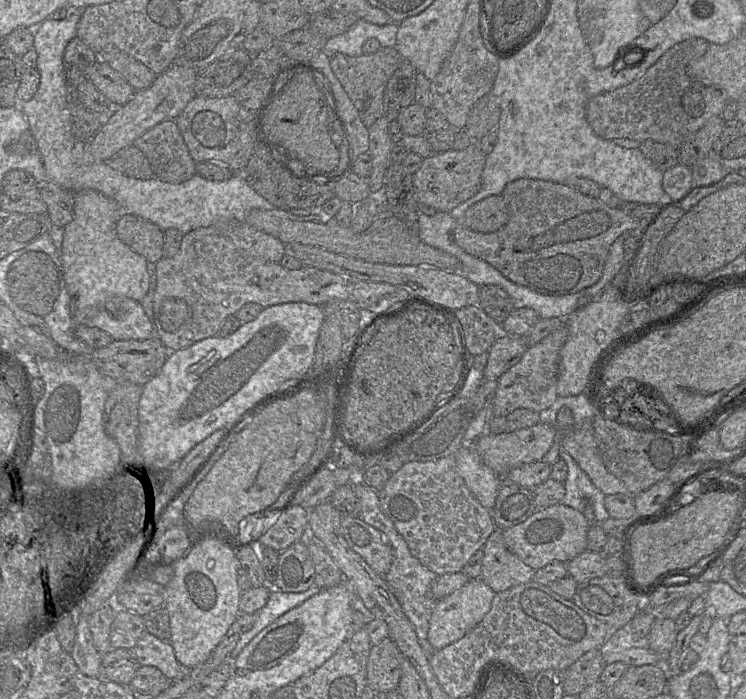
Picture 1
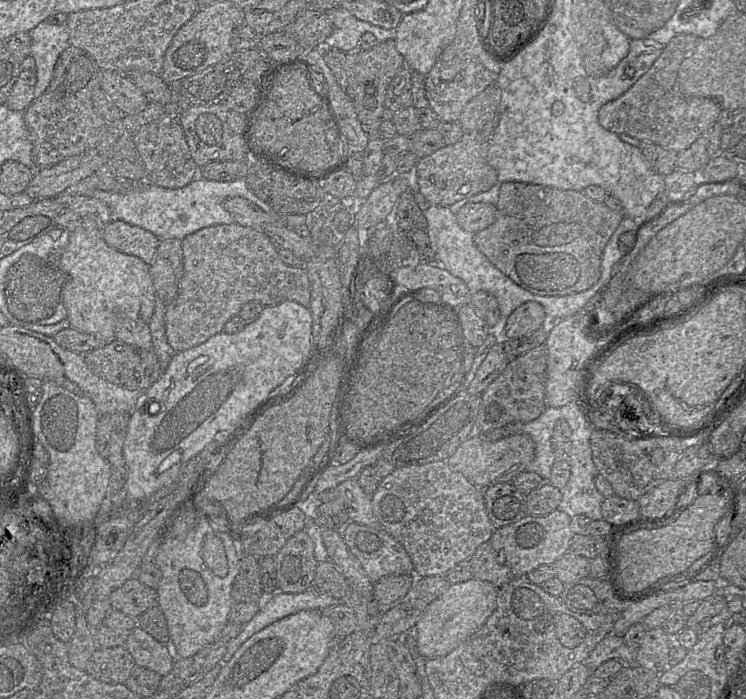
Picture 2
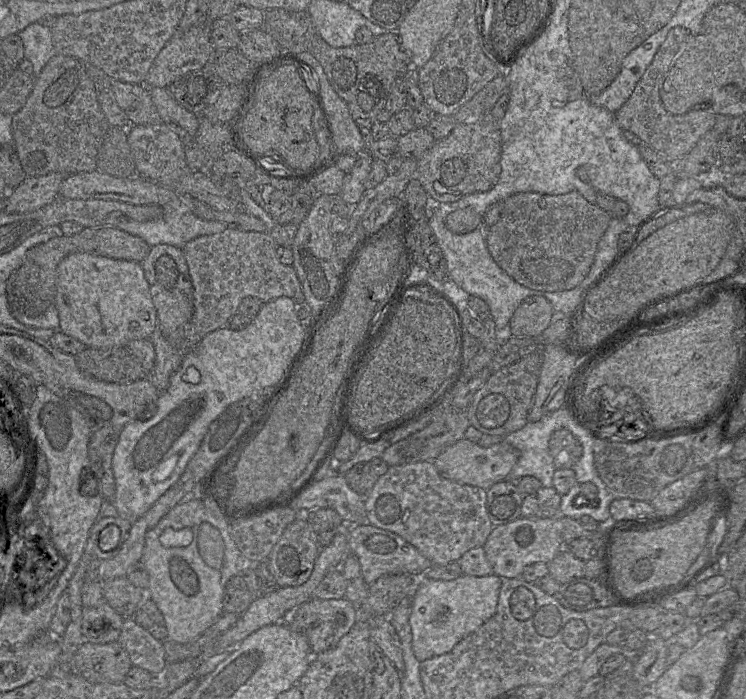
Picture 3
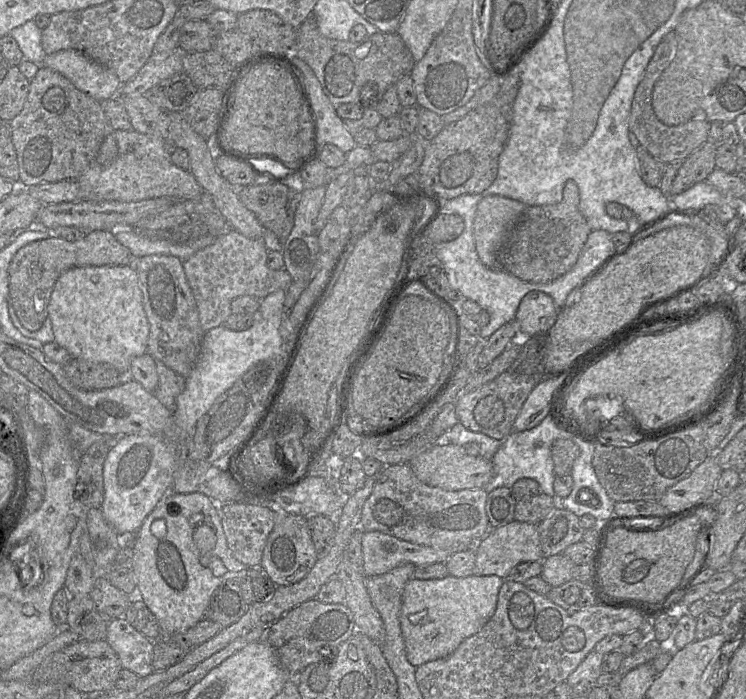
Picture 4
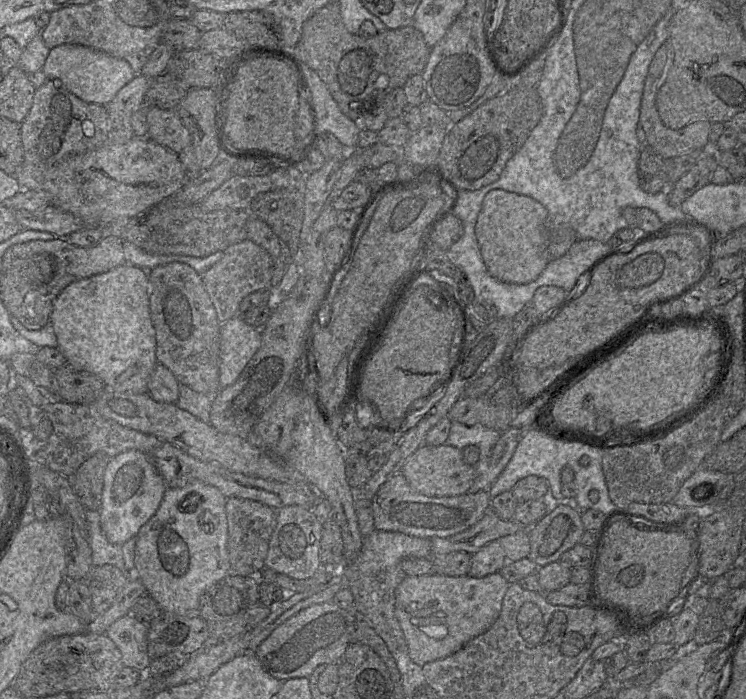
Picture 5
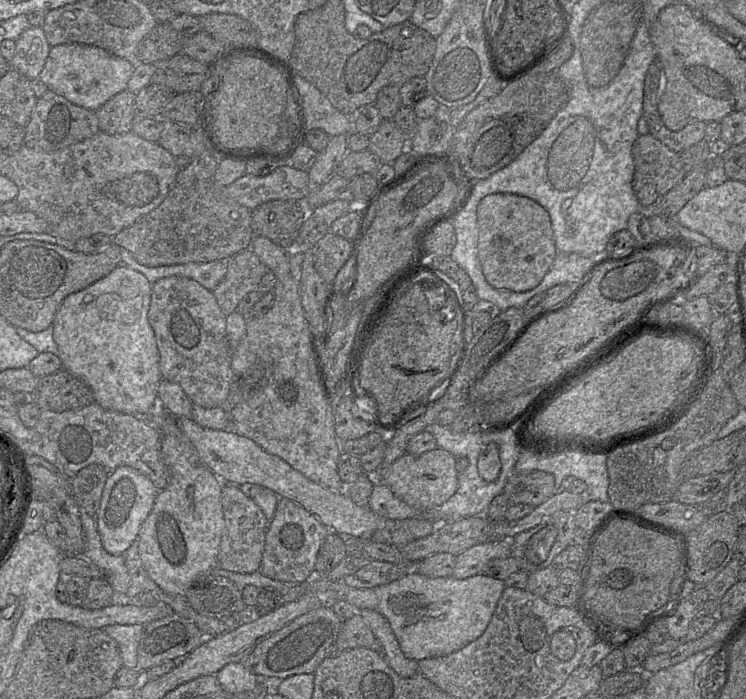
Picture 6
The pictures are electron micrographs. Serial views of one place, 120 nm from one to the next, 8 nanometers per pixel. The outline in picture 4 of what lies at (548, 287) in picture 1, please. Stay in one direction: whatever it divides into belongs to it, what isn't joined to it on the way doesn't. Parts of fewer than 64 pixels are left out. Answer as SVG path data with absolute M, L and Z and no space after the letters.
M568 180L561 202L526 206L509 240L500 248L500 267L521 280L533 283L549 283L570 271L592 231L578 205L578 185L574 180Z

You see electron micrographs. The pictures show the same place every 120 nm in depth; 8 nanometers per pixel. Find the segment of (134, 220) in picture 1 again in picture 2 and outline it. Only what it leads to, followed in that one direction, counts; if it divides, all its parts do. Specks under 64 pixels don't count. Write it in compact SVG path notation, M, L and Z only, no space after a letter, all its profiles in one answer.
M112 219L103 226L102 236L112 248L137 256L149 265L160 243L160 239L152 232L119 219Z

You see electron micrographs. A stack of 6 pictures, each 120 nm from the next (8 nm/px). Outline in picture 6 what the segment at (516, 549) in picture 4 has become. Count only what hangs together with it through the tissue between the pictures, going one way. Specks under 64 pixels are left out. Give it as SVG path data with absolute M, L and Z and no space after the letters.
M500 539L476 544L456 556L452 577L465 579L482 572L484 566L495 558L506 558L512 553L510 539Z

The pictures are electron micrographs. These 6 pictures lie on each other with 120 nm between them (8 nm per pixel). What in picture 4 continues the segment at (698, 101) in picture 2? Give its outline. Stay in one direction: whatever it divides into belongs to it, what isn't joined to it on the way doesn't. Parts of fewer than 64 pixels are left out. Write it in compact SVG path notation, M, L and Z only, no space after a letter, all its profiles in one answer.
M673 30L667 33L656 47L643 78L635 90L629 116L629 130L635 134L640 144L652 157L666 164L685 160L693 151L709 139L711 127L711 122L705 118L692 118L683 124L668 126L662 123L654 113L652 107L654 85L673 60L676 48L677 39Z

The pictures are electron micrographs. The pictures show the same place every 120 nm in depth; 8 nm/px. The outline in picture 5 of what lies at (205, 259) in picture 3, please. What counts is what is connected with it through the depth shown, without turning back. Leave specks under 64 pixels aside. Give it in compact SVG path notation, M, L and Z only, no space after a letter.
M249 239L229 246L223 257L201 275L203 284L222 324L237 316L239 304L247 295L263 289L271 289L271 256Z

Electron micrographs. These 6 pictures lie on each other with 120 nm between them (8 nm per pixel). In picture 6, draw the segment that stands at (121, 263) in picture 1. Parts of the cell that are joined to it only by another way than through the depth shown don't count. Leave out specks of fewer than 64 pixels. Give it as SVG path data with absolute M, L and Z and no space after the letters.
M119 265L112 270L107 276L97 280L88 287L68 295L62 302L53 321L54 333L53 338L58 345L59 357L62 361L62 366L68 372L81 379L92 391L94 401L102 408L134 415L136 417L147 417L153 414L158 404L158 386L163 379L159 368L159 351L155 339L154 331L148 320L148 311L152 297L152 284L149 280L140 273L125 265Z

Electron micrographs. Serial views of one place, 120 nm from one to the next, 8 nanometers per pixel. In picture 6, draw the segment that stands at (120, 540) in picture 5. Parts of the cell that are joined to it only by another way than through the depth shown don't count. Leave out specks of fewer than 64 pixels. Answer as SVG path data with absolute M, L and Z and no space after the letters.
M120 466L111 471L105 482L99 510L96 516L97 530L103 548L112 555L122 555L137 538L139 528L151 512L158 490L151 480L130 466Z

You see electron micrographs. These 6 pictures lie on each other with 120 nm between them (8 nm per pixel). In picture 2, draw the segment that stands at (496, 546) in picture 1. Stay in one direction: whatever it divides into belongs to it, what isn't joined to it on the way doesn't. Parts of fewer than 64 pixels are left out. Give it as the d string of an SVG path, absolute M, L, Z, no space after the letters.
M489 541L482 543L469 561L474 578L488 581L497 588L514 578L510 569L498 562L498 553Z

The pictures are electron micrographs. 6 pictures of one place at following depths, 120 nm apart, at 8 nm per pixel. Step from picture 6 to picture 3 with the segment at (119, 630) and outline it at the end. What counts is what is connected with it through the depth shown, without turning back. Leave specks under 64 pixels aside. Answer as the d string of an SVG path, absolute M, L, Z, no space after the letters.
M125 618L117 642L126 650L132 666L137 666L153 676L161 676L167 666L163 642L155 639L147 630L138 625L134 618Z

